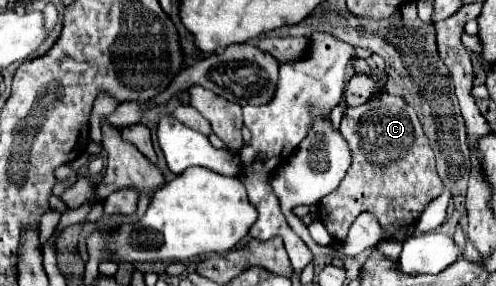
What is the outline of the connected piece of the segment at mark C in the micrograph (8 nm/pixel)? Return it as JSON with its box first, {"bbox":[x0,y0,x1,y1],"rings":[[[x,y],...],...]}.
{"bbox":[318,94,444,242],"rings":[[[384,94],[384,96],[376,96],[374,100],[358,106],[358,108],[348,108],[342,116],[340,132],[344,134],[344,138],[350,144],[354,162],[352,162],[352,168],[348,170],[346,178],[340,182],[340,186],[334,192],[330,192],[328,196],[324,196],[324,200],[320,200],[320,204],[318,204],[318,220],[326,226],[326,230],[330,232],[330,236],[336,242],[344,242],[344,238],[348,236],[348,228],[362,212],[374,214],[378,218],[384,234],[392,236],[402,226],[416,224],[420,214],[424,212],[424,208],[434,198],[438,198],[442,194],[444,186],[442,186],[436,166],[434,166],[434,150],[430,148],[428,138],[422,132],[422,124],[418,120],[414,108],[410,104],[406,104],[400,96]]]}

